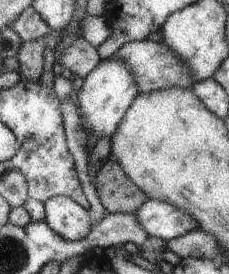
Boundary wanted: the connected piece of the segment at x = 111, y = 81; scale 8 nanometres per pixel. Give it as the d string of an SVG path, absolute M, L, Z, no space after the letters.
M109 56L103 58L99 64L83 78L83 85L77 96L79 108L81 108L81 126L83 130L89 130L97 139L111 138L115 134L115 130L119 128L121 120L125 118L125 112L129 110L131 102L135 100L135 96L139 93L139 86L135 84L135 78L129 70L129 66L123 60L117 60Z

